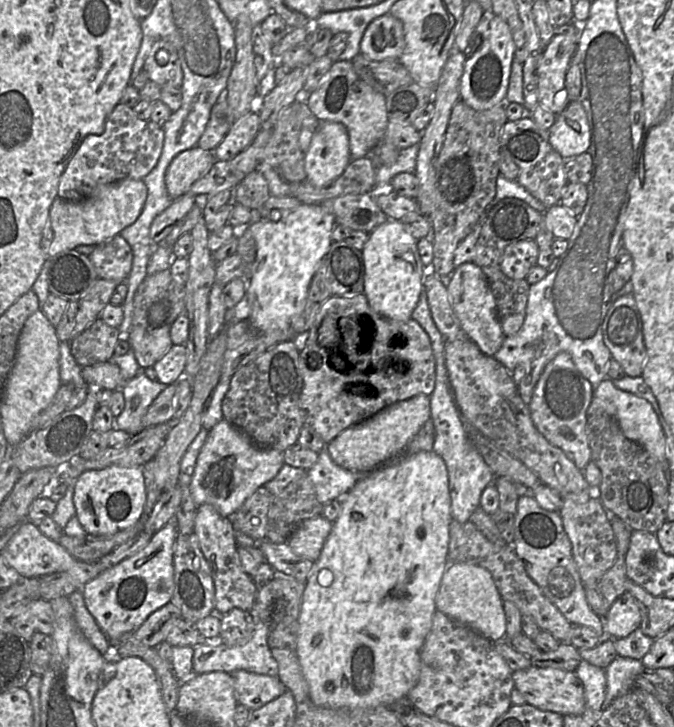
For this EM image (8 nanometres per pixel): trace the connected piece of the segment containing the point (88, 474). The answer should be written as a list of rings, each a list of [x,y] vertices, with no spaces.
[[[110,466],[86,470],[74,483],[76,516],[91,535],[111,535],[135,524],[142,516],[146,501],[142,467]]]

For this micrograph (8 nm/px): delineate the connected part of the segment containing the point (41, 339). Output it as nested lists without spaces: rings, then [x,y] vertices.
[[[39,309],[27,318],[20,333],[15,359],[3,388],[1,419],[10,447],[18,445],[33,430],[33,420],[53,400],[62,386],[60,379],[60,341],[56,328]]]

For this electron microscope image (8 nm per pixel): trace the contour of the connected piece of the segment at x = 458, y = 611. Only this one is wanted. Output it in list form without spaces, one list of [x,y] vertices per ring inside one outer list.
[[[446,561],[440,587],[435,598],[436,610],[469,627],[492,642],[505,639],[506,619],[503,600],[491,573],[478,565]]]

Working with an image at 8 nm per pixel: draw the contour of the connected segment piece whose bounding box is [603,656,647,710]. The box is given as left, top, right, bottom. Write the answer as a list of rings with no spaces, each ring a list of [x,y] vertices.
[[[617,656],[605,669],[607,685],[603,710],[611,702],[620,696],[623,696],[634,689],[636,678],[647,669],[642,660],[628,657]]]

